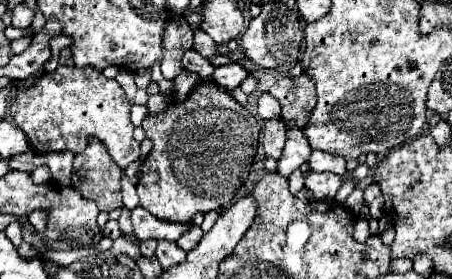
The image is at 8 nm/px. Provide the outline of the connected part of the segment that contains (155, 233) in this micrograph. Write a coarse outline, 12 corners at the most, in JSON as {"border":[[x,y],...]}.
{"border":[[139,205],[131,221],[139,241],[177,241],[191,223],[165,223]]}

